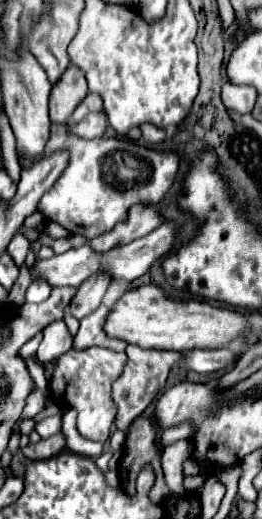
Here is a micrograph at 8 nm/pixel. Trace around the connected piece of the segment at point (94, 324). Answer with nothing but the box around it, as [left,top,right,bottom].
[73,304,127,352]

